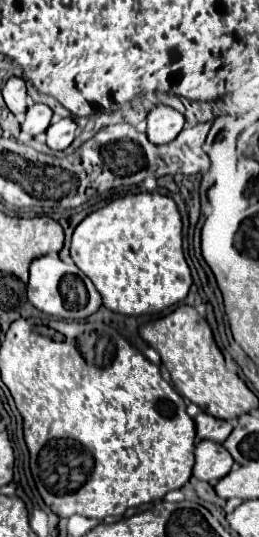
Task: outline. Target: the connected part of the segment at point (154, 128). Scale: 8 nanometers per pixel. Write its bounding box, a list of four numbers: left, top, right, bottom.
[146,105,184,145]

